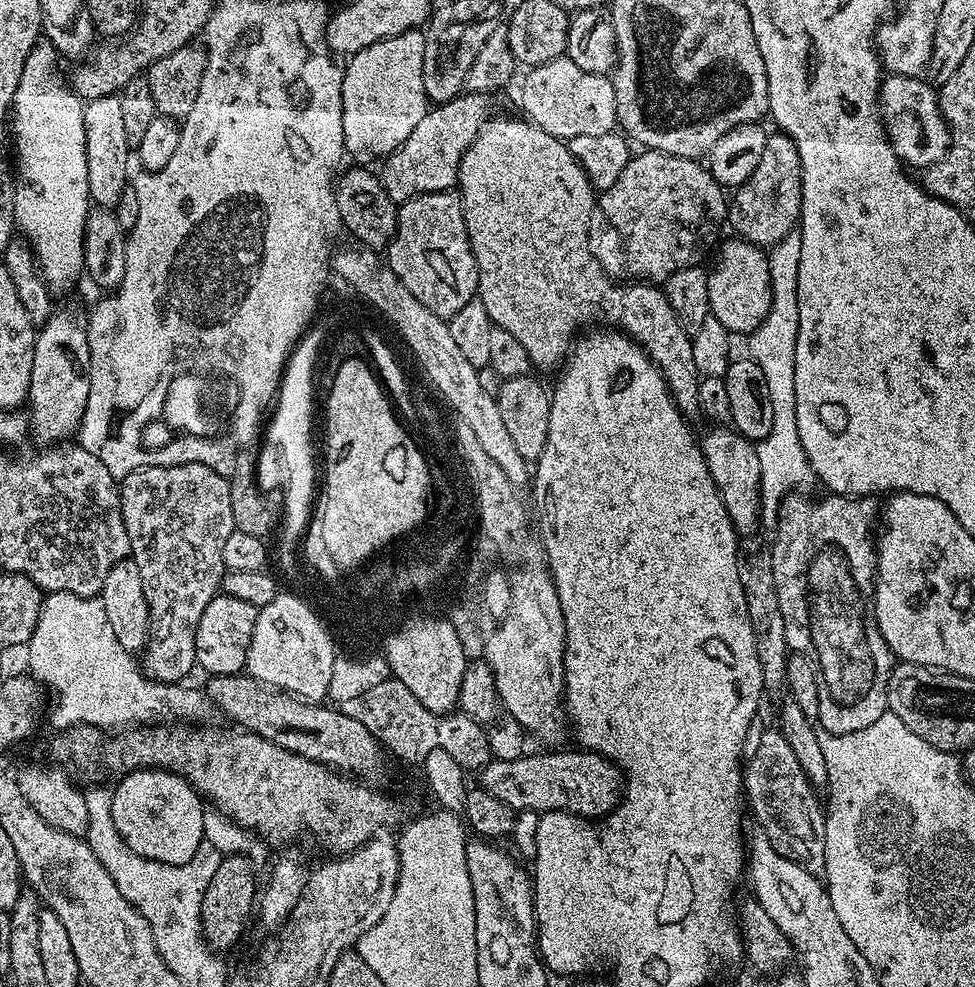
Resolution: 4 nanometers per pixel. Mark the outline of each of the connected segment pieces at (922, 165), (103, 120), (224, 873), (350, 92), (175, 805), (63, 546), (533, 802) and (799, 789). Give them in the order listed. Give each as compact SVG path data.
M891 74L880 81L880 119L884 122L884 132L900 163L909 169L923 170L937 164L946 158L952 145L952 135L940 109L937 89L929 84L920 76Z
M119 95L103 96L97 100L87 101L84 110L84 125L86 126L86 170L88 171L89 201L101 208L115 209L122 190L129 187L130 184L130 176L128 180L130 149L126 142L126 121L122 119L122 102Z
M241 856L223 857L214 870L214 878L210 878L210 886L206 886L206 894L202 898L202 914L200 927L203 939L207 940L209 948L224 954L227 948L232 948L240 940L244 926L248 922L248 915L253 915L258 904L258 884L256 888L258 870L250 862L250 858Z
M413 30L403 32L394 38L386 38L382 42L374 42L374 46L366 46L366 50L351 53L349 64L343 65L342 78L342 134L344 135L344 151L353 156L360 166L371 165L371 160L383 161L392 152L397 152L414 134L418 122L426 118L430 101L426 88L422 86L422 58L426 58L426 42L424 32Z
M137 768L134 772L121 775L120 785L112 788L112 817L114 826L118 826L118 834L140 856L163 864L185 864L194 858L198 846L204 840L202 818L204 817L205 801L193 788L189 780L177 772L162 768Z
M88 462L88 466L86 466L86 476L84 476L84 480L86 480L86 484L88 484L88 488L92 490L92 494L88 494L86 496L86 500L76 500L76 502L72 502L70 506L68 506L68 496L64 496L62 498L62 502L58 502L56 504L56 514L58 516L62 516L62 520L60 520L60 524L62 526L58 526L56 530L58 530L58 534L54 536L54 538L48 538L48 542L50 542L50 550L46 550L46 552L42 552L42 554L38 554L36 556L36 560L28 560L28 562L36 562L36 566L28 566L28 568L20 568L16 573L20 576L28 576L35 582L40 589L42 589L45 593L50 592L70 592L72 594L78 594L79 596L94 596L99 597L100 591L102 590L102 586L106 582L106 574L110 574L110 570L112 567L119 561L125 559L131 553L132 547L130 546L130 538L126 534L126 522L122 520L122 510L120 509L120 489L118 487L117 477L110 470L106 470L106 466L103 464L102 466L94 466L92 462Z
M544 750L541 756L522 754L513 760L492 758L478 772L479 787L485 788L494 798L506 802L517 812L543 814L569 812L585 818L604 818L622 799L624 774L599 752L575 750Z
M767 730L762 734L758 750L746 760L743 769L746 800L751 815L753 812L757 822L764 827L771 848L796 864L801 864L807 872L820 874L824 870L824 837L818 827L822 804L820 808L817 789L806 778L802 762L798 762L783 731L775 731Z

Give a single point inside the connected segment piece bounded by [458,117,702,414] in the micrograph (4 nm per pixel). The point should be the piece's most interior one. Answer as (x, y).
(528, 206)

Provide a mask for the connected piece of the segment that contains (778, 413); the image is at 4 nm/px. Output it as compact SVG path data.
M793 230L767 253L769 262L772 301L762 322L747 337L747 355L762 369L766 387L770 390L770 406L774 409L774 423L770 434L756 444L758 466L762 466L760 503L762 520L768 526L775 525L782 505L807 480L813 479L812 467L802 450L802 438L798 438L798 402L794 394L794 346L798 342L798 262L802 262L802 238Z

